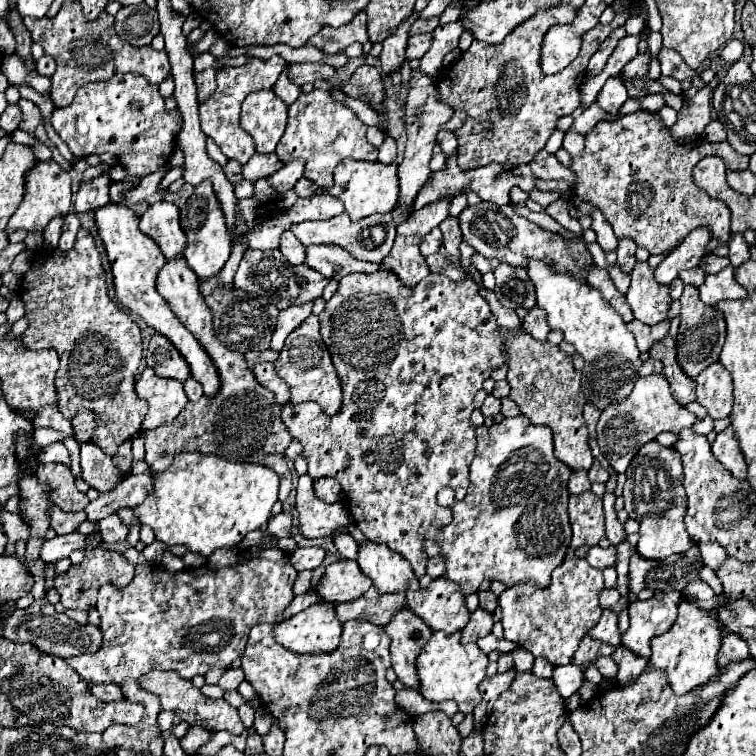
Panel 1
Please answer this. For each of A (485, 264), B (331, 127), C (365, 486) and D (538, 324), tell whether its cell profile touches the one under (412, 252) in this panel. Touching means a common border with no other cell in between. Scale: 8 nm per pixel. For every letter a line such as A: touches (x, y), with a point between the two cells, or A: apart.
A: apart
B: apart
C: touches (403, 282)
D: apart

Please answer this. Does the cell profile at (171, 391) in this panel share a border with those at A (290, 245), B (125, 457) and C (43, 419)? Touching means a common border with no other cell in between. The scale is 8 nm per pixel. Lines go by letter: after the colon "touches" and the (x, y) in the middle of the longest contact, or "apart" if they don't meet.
A: apart
B: apart
C: apart

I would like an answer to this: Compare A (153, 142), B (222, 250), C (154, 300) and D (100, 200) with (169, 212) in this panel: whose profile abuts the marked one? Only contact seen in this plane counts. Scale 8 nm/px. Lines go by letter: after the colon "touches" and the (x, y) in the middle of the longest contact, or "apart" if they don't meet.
A: apart
B: touches (183, 232)
C: touches (151, 238)
D: apart

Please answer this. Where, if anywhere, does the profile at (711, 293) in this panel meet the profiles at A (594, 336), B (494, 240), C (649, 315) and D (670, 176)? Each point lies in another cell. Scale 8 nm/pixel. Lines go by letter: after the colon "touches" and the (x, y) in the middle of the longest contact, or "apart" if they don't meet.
A: apart
B: apart
C: apart
D: apart

